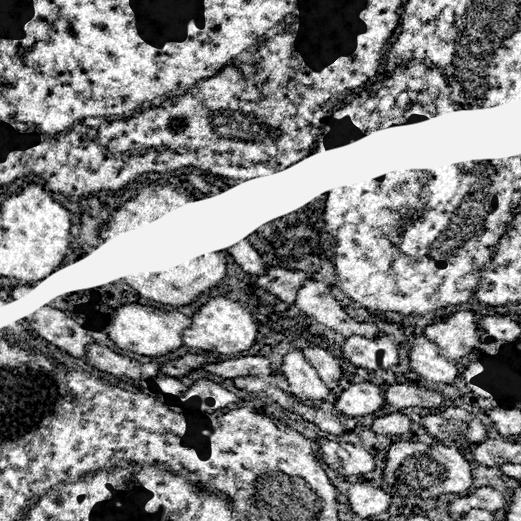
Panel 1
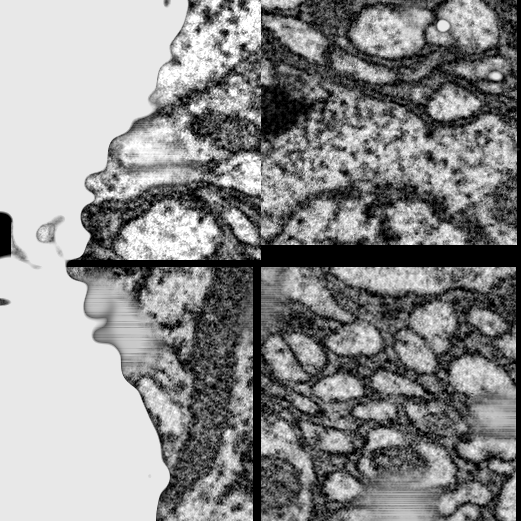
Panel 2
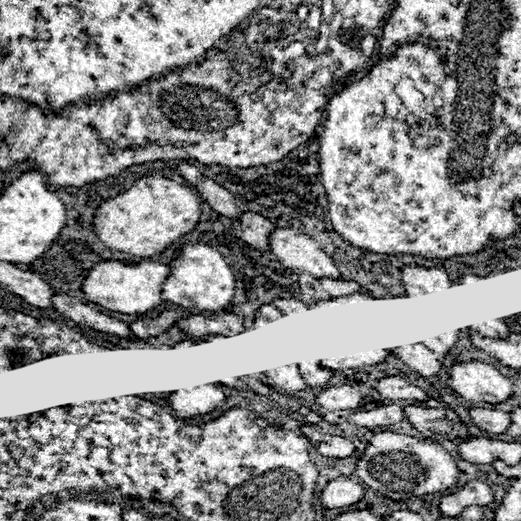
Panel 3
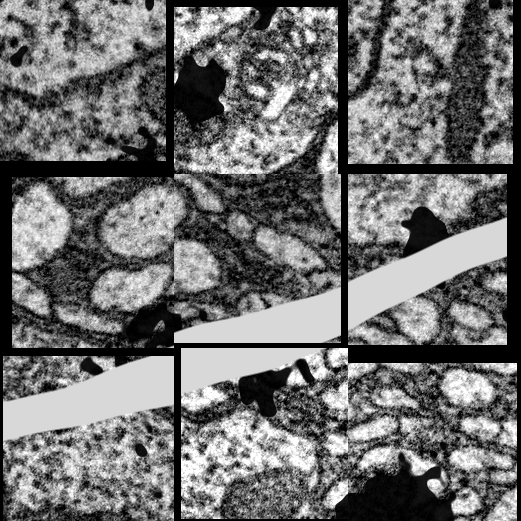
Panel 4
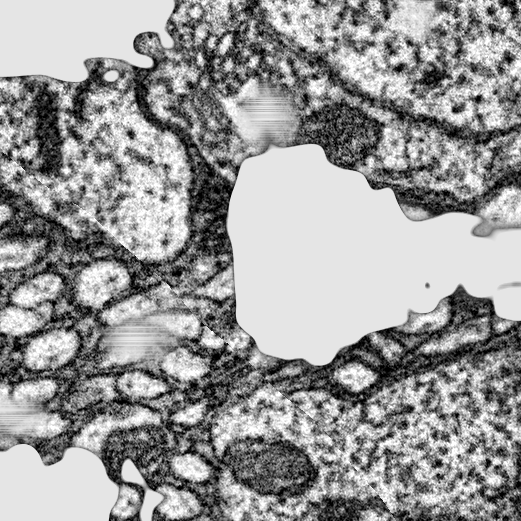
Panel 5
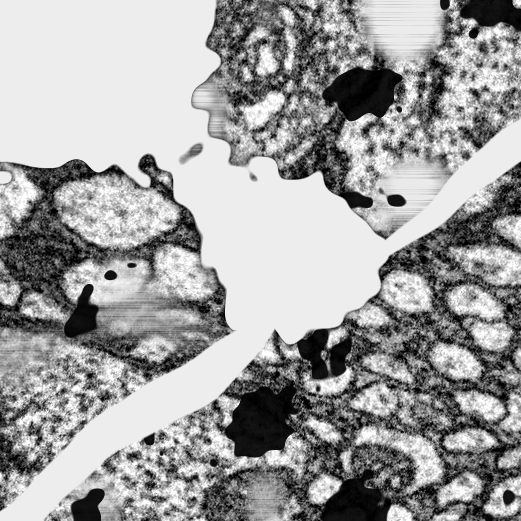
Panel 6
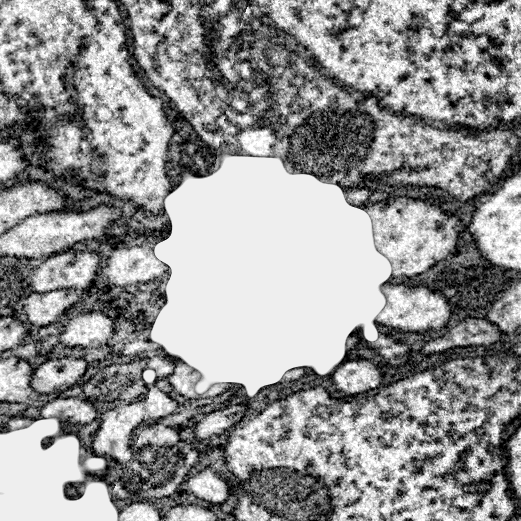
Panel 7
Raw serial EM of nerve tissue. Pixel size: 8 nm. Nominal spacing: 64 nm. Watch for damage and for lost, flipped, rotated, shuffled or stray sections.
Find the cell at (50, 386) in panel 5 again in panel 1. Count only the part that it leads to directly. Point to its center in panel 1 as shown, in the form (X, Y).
(510, 421)

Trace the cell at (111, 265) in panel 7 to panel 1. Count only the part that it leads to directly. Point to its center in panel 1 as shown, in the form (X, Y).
(459, 336)

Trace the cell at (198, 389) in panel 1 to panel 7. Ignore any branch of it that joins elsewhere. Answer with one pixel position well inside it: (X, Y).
(351, 378)

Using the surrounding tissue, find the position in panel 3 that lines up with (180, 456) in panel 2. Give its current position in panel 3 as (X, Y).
(444, 166)

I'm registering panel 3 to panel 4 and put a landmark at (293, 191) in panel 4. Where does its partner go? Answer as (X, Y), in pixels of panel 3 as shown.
(299, 185)

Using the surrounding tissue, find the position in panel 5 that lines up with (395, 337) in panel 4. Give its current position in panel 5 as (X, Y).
(108, 313)

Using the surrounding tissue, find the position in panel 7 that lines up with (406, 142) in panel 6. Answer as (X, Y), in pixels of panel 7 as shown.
(110, 139)

